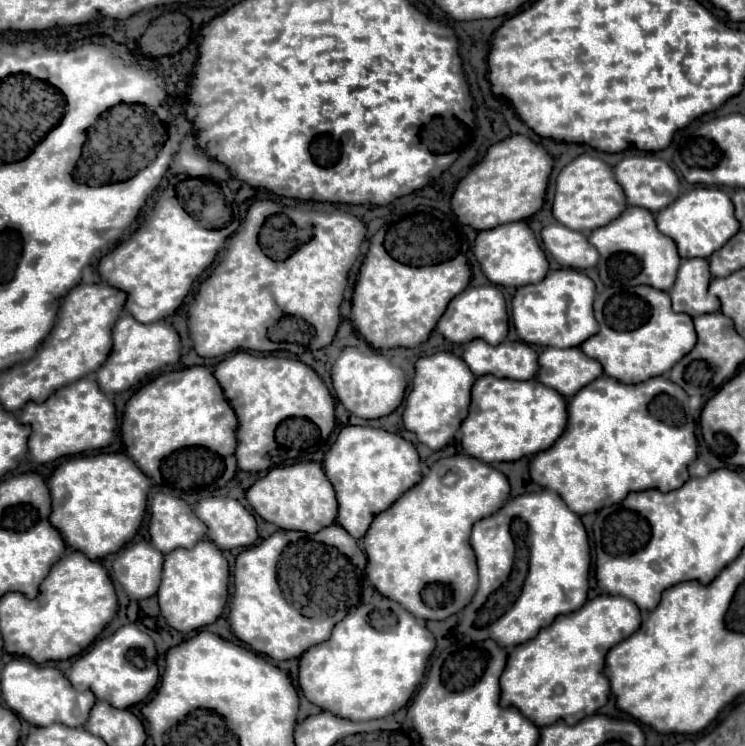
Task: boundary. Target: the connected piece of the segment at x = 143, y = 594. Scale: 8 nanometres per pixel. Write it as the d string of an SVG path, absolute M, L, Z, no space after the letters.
M145 541L131 543L117 553L117 557L113 561L113 579L117 579L121 583L121 587L129 599L135 599L135 601L147 599L147 597L155 595L155 591L159 587L161 565L163 565L163 553L155 551L155 547L151 543L145 543Z

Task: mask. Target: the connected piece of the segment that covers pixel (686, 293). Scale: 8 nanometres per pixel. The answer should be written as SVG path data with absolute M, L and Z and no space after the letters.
M683 259L677 271L677 281L669 289L673 309L691 317L713 313L719 309L719 301L707 293L711 273L707 259Z

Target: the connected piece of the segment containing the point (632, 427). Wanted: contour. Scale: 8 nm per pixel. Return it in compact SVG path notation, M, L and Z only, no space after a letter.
M607 375L591 381L567 405L567 429L547 451L537 453L529 463L531 479L557 493L577 515L595 513L621 503L631 491L659 489L663 493L679 489L687 479L687 465L697 459L695 421L689 413L689 397L665 377L653 377L639 385L625 385Z

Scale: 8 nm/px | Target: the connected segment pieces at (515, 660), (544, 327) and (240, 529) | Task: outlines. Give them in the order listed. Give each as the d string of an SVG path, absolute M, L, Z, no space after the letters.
M599 595L579 611L559 615L535 639L509 651L501 675L503 707L515 707L537 727L559 721L575 725L593 715L609 699L609 681L603 675L607 651L639 629L639 623L641 611L633 601L619 595Z
M557 269L539 283L519 287L511 299L511 317L517 337L529 345L579 347L587 337L599 331L593 317L593 297L595 283L575 269Z
M201 499L193 507L193 513L207 525L207 537L223 551L249 547L257 539L255 517L235 499Z

